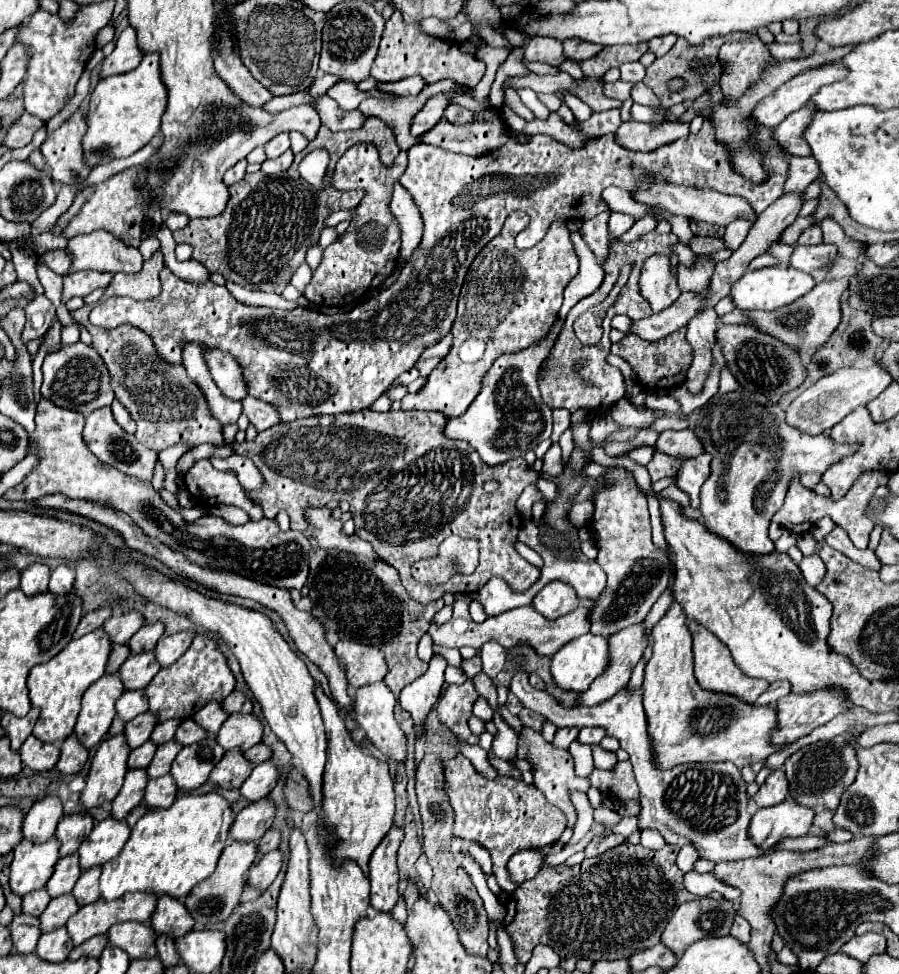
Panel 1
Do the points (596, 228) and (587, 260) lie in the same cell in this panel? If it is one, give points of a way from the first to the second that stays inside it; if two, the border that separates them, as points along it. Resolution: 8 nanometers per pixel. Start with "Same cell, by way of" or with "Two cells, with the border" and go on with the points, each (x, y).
Two cells, with the border (580, 231), (582, 238), (588, 243), (590, 250), (594, 253), (596, 262), (601, 267), (603, 267)

